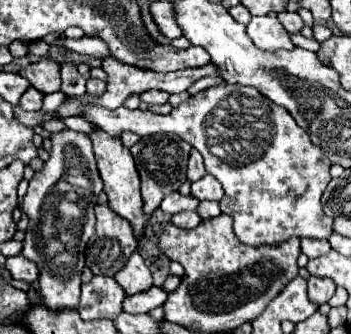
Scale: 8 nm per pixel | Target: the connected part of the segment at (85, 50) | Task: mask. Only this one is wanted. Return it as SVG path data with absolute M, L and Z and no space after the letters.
M81 36L81 38L65 38L65 48L71 48L77 54L87 54L91 58L103 60L111 56L111 50L107 46L105 40L97 38L97 36Z

